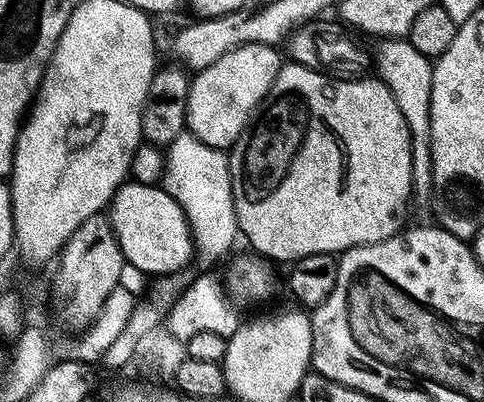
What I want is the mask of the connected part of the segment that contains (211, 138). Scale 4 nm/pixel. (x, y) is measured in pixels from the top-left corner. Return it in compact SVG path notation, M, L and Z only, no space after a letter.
M246 44L217 58L213 66L194 73L187 103L189 132L209 147L230 149L250 125L259 103L269 94L281 67L279 51L270 44Z

